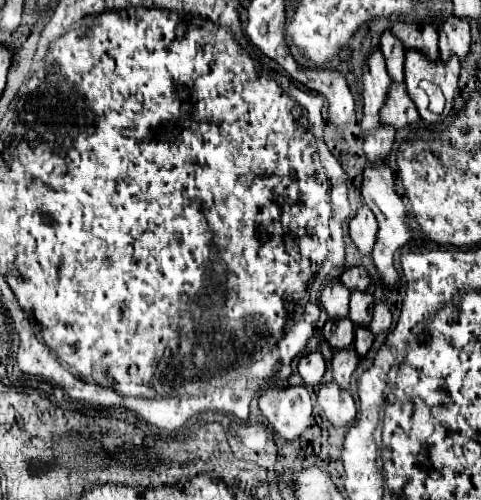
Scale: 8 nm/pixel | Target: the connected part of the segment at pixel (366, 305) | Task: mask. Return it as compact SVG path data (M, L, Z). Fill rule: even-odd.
M351 293L351 309L349 309L349 319L355 327L369 327L373 319L373 295L369 293Z

